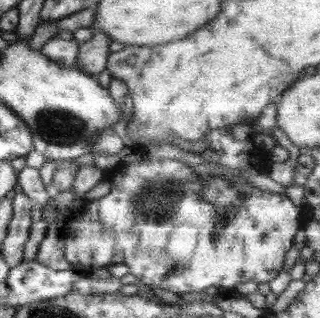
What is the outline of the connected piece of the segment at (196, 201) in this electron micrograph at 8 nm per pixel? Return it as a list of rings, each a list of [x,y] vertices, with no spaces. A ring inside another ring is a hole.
[[[149,156],[143,158],[139,163],[119,162],[114,170],[107,174],[107,178],[111,183],[111,192],[109,192],[107,196],[103,196],[103,198],[88,202],[84,208],[81,208],[81,210],[77,212],[77,216],[74,214],[69,228],[65,227],[65,229],[61,231],[61,234],[65,237],[64,258],[69,262],[72,270],[80,273],[90,273],[93,269],[108,268],[115,264],[124,264],[129,267],[130,273],[141,283],[149,287],[165,288],[165,290],[170,290],[179,296],[184,292],[204,292],[204,290],[211,288],[211,286],[216,286],[219,289],[223,288],[223,290],[232,290],[236,284],[249,282],[249,280],[254,280],[258,283],[269,282],[282,271],[285,254],[294,245],[293,238],[302,227],[302,223],[299,220],[300,208],[291,203],[291,200],[285,194],[273,194],[254,188],[249,182],[245,182],[245,180],[235,176],[238,175],[221,175],[216,173],[199,174],[195,169],[188,167],[179,160],[162,160],[159,158],[149,158]],[[215,178],[228,180],[228,182],[234,184],[240,191],[240,194],[244,196],[244,202],[235,210],[235,214],[227,214],[227,216],[225,216],[223,210],[217,210],[213,204],[203,201],[198,196],[204,184]]]

